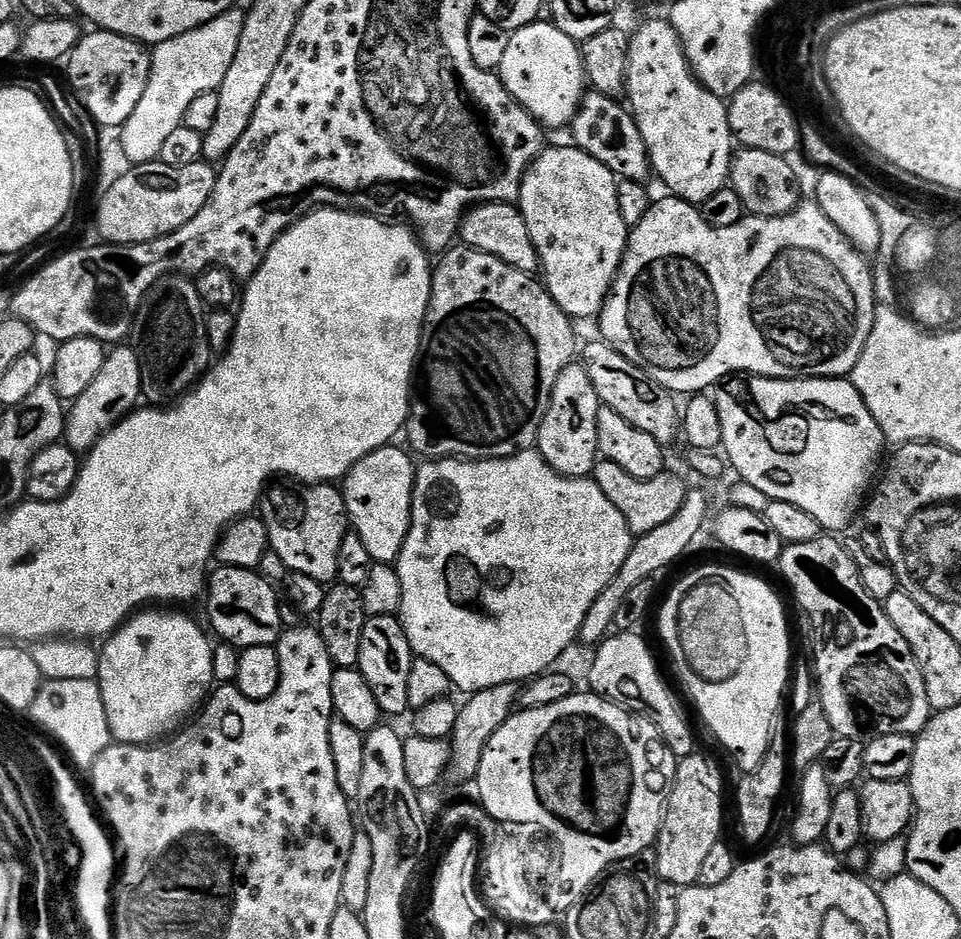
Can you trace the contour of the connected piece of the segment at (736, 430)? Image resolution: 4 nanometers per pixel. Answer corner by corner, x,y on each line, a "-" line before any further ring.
737,374
724,377
711,389
710,395
718,406
718,418
722,418
723,455
743,483
762,490
769,500
790,502
790,506
814,514
821,529
832,534
840,534
836,532
858,516
873,487
876,463
880,460
880,451
886,448
886,441
851,379
771,380
769,376

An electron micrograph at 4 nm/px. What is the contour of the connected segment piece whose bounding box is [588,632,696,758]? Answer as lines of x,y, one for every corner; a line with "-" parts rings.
616,632
609,635
595,649
596,657
592,660
592,669
588,680
592,683
591,691
595,695
621,704
629,712
648,717
660,731
668,749
678,758
693,755
696,740
692,737
692,728
684,717
684,708
676,701
674,693
668,689
652,652
646,641
636,632

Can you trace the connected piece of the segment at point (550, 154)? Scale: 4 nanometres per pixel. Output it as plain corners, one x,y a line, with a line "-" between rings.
545,147
544,151
526,170
520,187
518,207
530,230
534,250
540,255
539,271
544,272
542,283
555,302
573,321
599,317
612,291
612,281
616,279
620,264
624,261
624,251
628,245
629,228
622,222
618,210
618,178
598,158
590,158
581,148

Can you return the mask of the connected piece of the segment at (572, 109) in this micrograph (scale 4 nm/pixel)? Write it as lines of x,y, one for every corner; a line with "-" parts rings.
541,18
534,24
522,26
517,32
510,35
510,46
506,46
506,54
502,58
498,69
500,80
510,90
510,94
532,115
545,129
567,129
576,116
576,109
586,95
586,77
584,63
580,57
580,44
571,40
558,26

